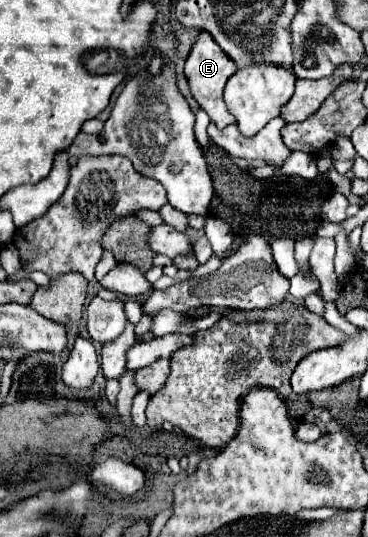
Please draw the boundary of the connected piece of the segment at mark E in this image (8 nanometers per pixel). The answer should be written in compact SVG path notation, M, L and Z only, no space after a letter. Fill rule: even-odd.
M201 31L201 35L197 37L187 61L185 61L185 79L189 83L191 95L193 99L199 103L199 107L209 115L211 123L215 123L219 129L227 127L233 123L233 117L229 115L225 103L223 103L223 87L229 81L229 77L237 71L235 63L221 51L221 47L217 47L217 43L213 41L213 37L207 31Z

